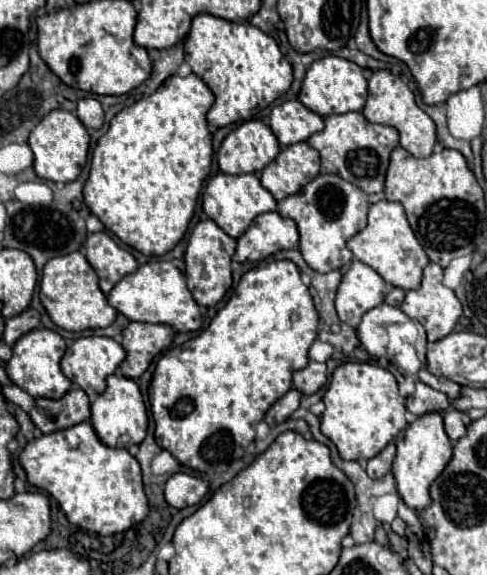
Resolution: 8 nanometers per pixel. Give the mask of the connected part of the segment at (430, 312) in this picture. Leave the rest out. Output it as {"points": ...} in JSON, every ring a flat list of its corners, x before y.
{"points":[[428,263,424,267,424,277,422,277,422,285,416,291,406,291,406,299,400,307,410,319,416,319,418,323,422,323,422,327,426,329,428,341,438,341,442,337,446,337,448,333,452,333,456,321,462,315,462,305,456,299,454,291,442,285,442,267,436,263]]}

